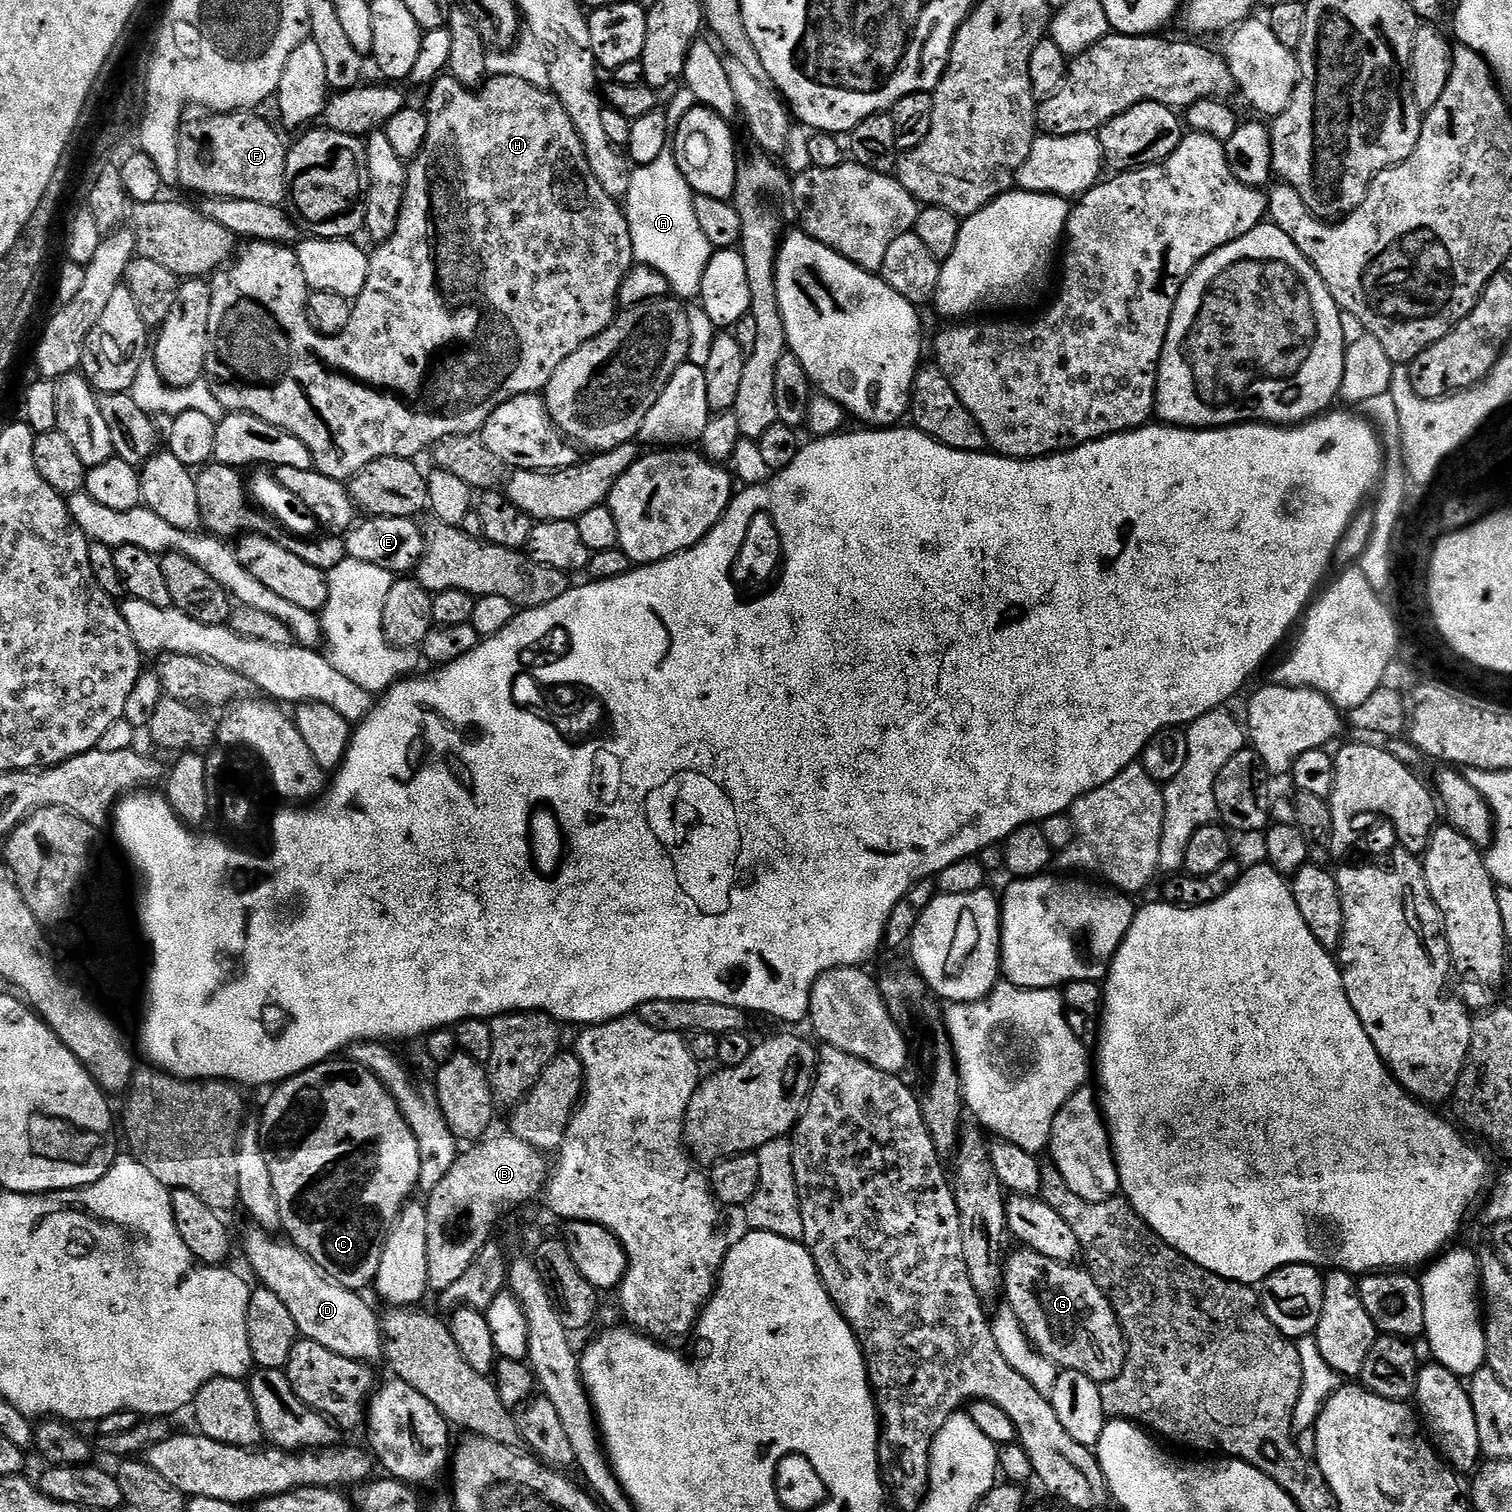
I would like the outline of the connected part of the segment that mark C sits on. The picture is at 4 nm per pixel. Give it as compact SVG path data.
M329 1058L322 1064L307 1068L297 1076L291 1076L275 1089L276 1092L268 1100L264 1108L264 1128L266 1133L266 1151L270 1157L270 1176L274 1178L274 1190L280 1203L280 1221L283 1231L288 1231L291 1243L308 1253L316 1263L320 1263L329 1272L333 1280L353 1290L364 1290L371 1285L378 1274L378 1266L382 1266L382 1254L386 1250L388 1235L400 1219L404 1205L413 1199L420 1187L419 1171L422 1170L419 1138L412 1132L407 1118L400 1107L397 1097L366 1065L357 1064L351 1058Z

